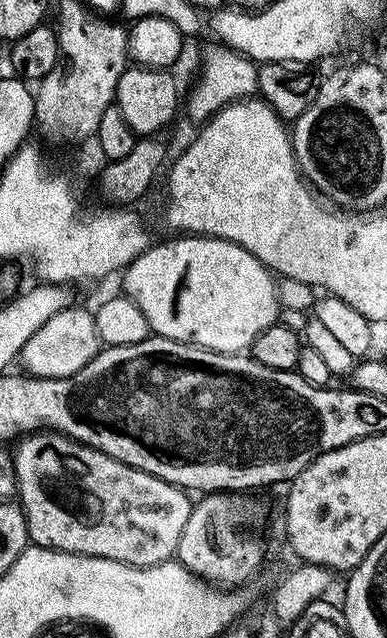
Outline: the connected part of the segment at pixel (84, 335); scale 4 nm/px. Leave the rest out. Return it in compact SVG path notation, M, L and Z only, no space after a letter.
M72 305L51 316L41 329L21 344L22 370L37 379L64 379L89 365L92 357L101 349L99 334L95 328L95 316L90 310Z

